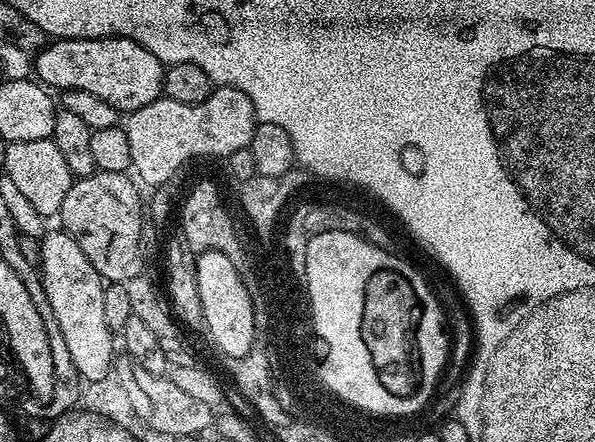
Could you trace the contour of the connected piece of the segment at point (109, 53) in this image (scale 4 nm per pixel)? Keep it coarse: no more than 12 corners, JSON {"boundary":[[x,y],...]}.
{"boundary":[[52,39],[39,82],[131,113],[165,64],[129,39]]}

